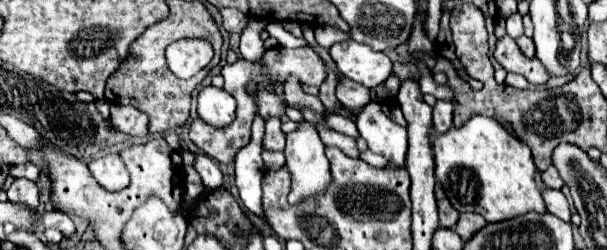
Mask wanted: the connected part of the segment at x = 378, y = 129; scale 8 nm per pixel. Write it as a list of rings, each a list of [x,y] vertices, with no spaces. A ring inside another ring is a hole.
[[[370,102],[362,108],[358,116],[358,132],[372,152],[386,156],[390,164],[404,166],[408,150],[406,128],[384,116],[378,102]]]

